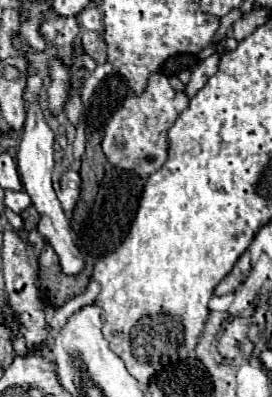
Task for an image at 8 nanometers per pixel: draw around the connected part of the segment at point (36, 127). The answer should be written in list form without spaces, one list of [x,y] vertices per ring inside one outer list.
[[[29,64],[29,78],[27,78],[27,90],[25,90],[25,100],[27,100],[27,118],[25,118],[25,132],[23,132],[23,140],[17,152],[17,166],[19,166],[19,176],[23,182],[25,192],[31,196],[33,206],[37,208],[41,220],[39,220],[39,232],[45,236],[45,240],[55,248],[59,260],[61,260],[61,268],[65,274],[79,274],[83,270],[83,254],[79,252],[73,234],[69,232],[69,220],[65,218],[61,204],[55,196],[55,190],[51,186],[51,170],[53,170],[53,142],[55,142],[55,134],[51,132],[51,128],[47,126],[41,108],[37,106],[37,94],[41,88],[43,80],[35,74],[35,68]]]

